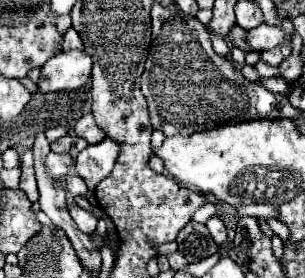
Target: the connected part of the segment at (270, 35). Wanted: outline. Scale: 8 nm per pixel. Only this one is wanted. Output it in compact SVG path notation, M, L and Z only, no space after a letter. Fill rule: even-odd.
M260 24L256 30L248 32L248 44L254 50L272 50L282 42L286 42L286 32L282 30L282 26Z

